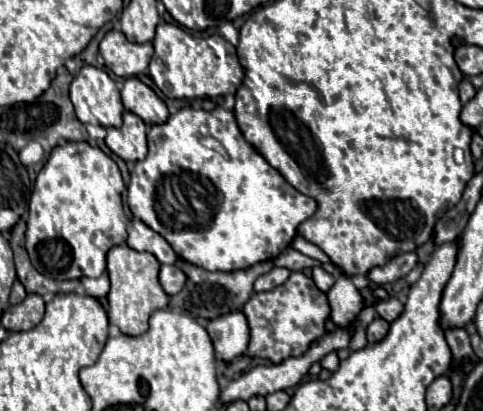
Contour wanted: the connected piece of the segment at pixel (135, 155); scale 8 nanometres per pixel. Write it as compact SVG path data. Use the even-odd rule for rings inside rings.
M125 111L123 125L119 129L117 127L107 129L105 145L123 161L141 161L147 155L145 133L147 133L145 123L137 115Z

